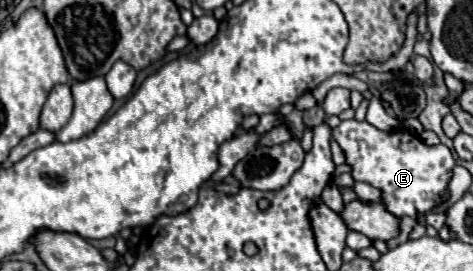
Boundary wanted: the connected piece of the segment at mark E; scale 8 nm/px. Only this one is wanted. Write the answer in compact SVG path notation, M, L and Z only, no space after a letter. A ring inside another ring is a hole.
M342 120L332 130L334 140L346 154L346 162L352 166L352 176L358 182L372 184L382 190L384 206L398 218L418 216L438 206L440 192L448 188L450 170L456 164L452 152L444 146L426 146L418 136L408 130L382 132L366 120Z

